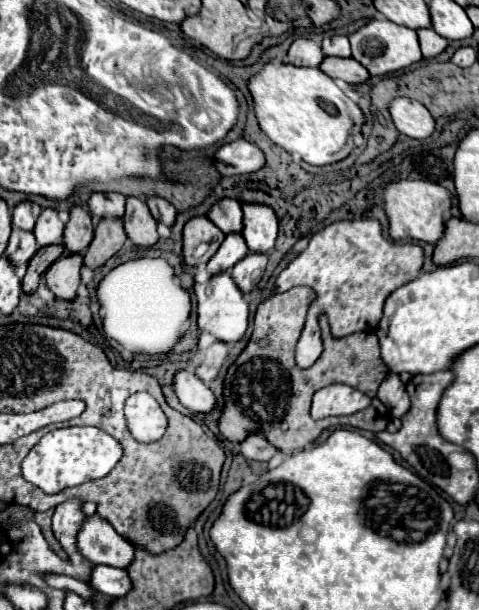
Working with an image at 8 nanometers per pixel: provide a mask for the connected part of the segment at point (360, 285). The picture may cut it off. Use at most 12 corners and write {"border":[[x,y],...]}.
{"border":[[378,220],[316,232],[276,278],[310,286],[334,336],[378,326],[424,250]]}

